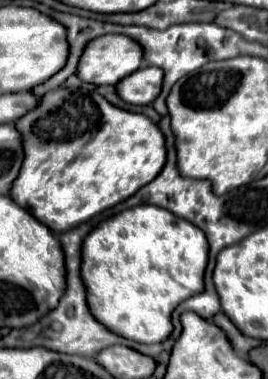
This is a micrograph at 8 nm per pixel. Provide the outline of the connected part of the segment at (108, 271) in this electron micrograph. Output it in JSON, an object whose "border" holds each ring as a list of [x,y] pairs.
{"border":[[[139,204],[93,228],[81,246],[81,278],[87,288],[91,314],[107,330],[141,344],[157,344],[171,334],[171,312],[187,298],[203,292],[203,272],[207,266],[209,244],[205,234],[191,222],[181,220],[165,208]]]}

